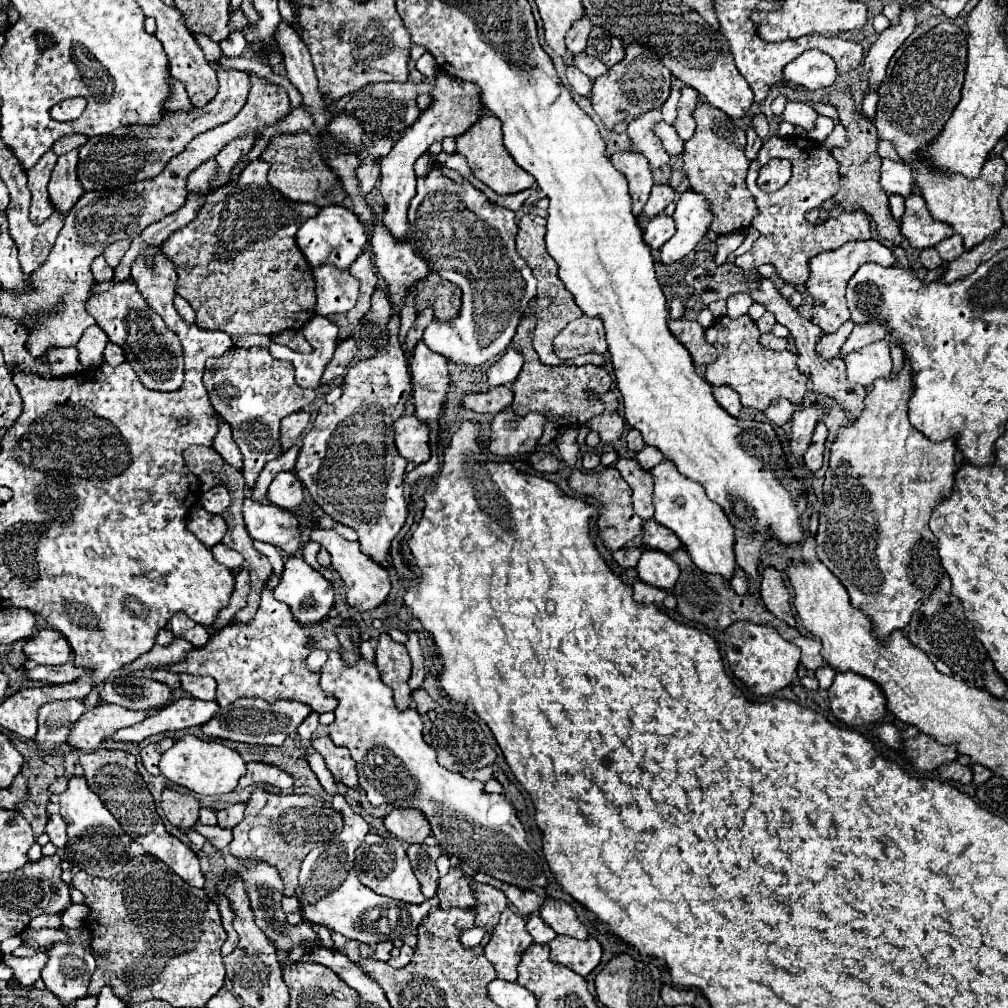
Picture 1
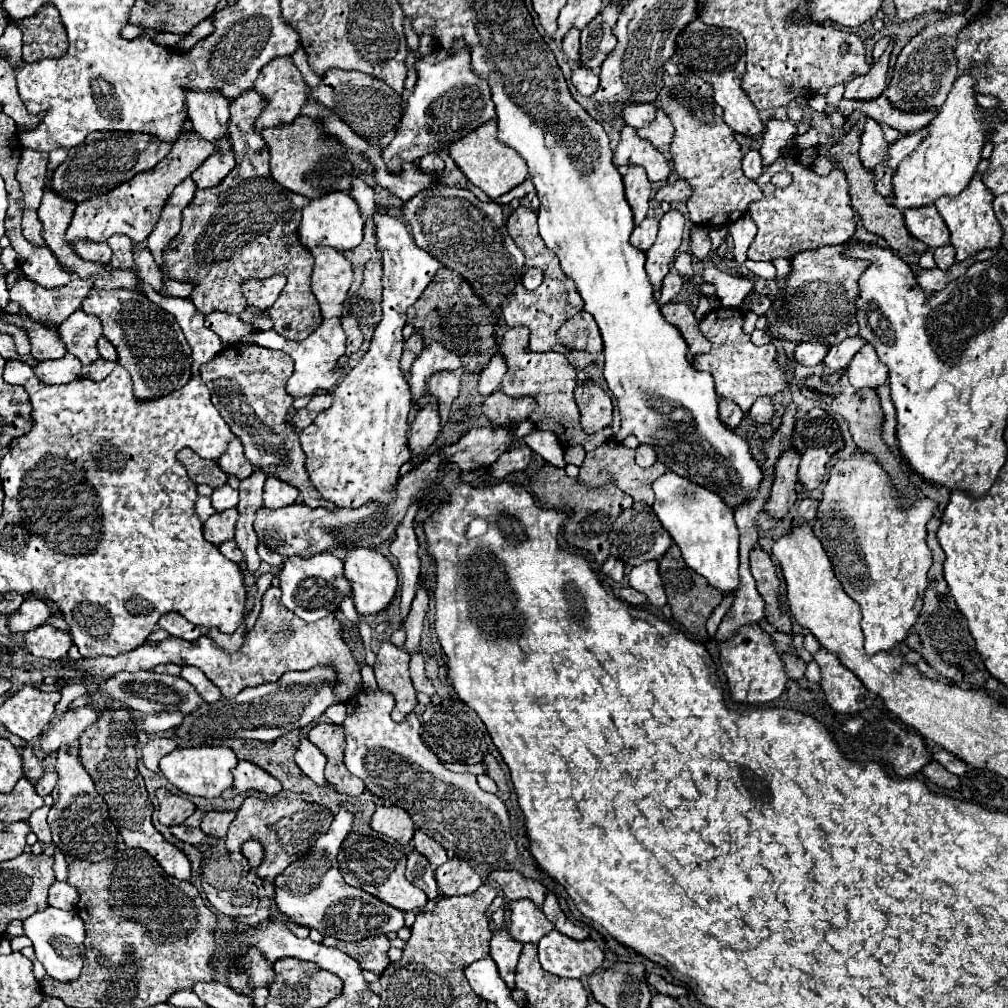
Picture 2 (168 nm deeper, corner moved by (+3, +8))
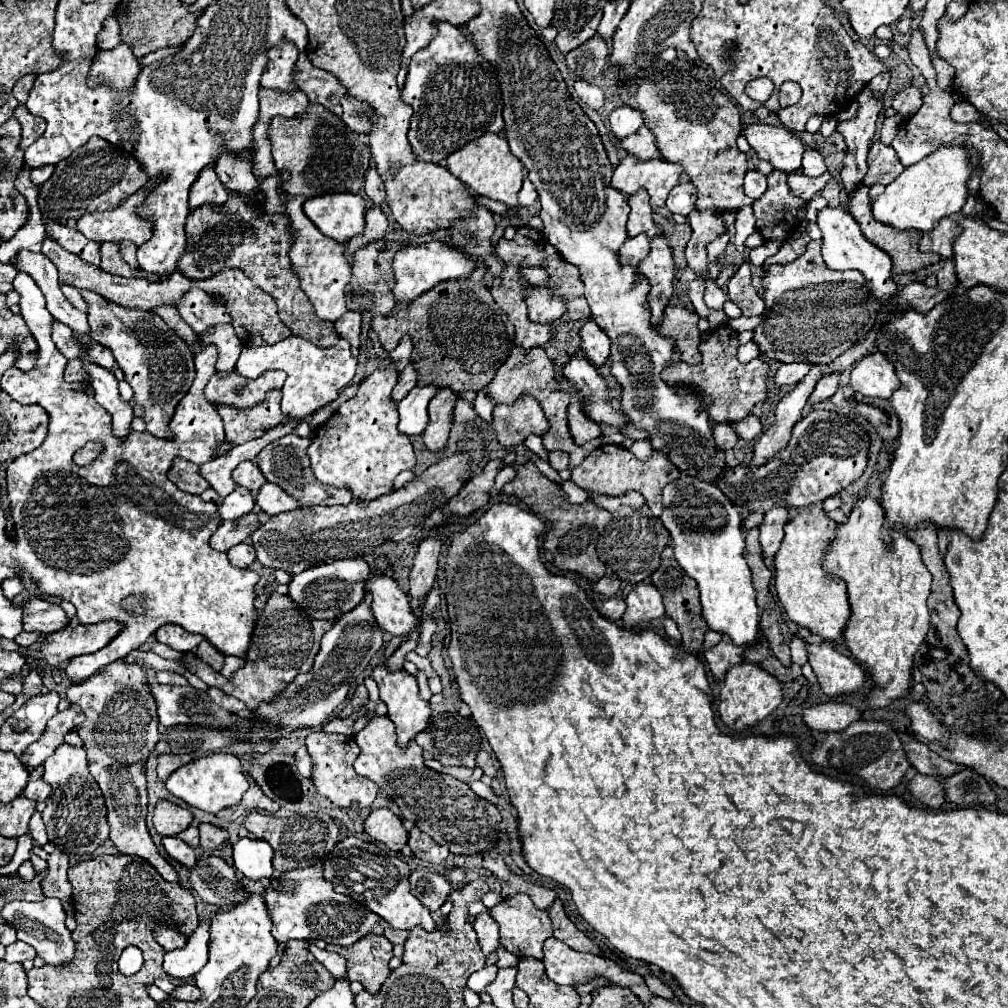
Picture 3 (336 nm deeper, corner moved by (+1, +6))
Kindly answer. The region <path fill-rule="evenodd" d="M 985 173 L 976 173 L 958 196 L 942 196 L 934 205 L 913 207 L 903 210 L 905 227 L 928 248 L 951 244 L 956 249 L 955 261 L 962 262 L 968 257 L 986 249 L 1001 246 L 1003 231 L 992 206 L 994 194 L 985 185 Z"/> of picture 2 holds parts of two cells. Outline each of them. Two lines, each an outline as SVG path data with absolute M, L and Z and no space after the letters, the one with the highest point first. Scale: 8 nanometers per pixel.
M976 173L958 196L942 196L934 202L950 231L950 242L956 249L955 261L962 262L968 257L986 249L1001 246L1003 231L992 206L994 194L985 185L985 173Z
M936 206L904 209L903 216L908 233L922 241L928 248L935 250L949 244L950 231Z

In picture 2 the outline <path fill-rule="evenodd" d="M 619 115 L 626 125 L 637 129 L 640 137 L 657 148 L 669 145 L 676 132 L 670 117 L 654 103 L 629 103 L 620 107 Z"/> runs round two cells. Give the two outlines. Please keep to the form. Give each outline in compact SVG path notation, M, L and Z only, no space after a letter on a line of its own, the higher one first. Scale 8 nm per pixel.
M629 103L620 107L619 115L624 119L626 125L638 131L644 125L652 124L656 120L657 105L654 103Z
M657 108L656 120L652 124L644 125L639 131L640 137L648 139L657 148L669 145L676 132L670 117L664 110Z

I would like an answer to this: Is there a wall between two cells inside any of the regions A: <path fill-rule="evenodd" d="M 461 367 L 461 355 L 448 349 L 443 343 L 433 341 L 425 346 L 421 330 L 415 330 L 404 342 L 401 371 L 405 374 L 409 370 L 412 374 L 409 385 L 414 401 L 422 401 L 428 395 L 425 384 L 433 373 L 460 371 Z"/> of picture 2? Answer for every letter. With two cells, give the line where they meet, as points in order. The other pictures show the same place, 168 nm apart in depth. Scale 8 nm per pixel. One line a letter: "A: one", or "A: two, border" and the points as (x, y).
A: two, border (425, 346), (415, 357), (410, 369)

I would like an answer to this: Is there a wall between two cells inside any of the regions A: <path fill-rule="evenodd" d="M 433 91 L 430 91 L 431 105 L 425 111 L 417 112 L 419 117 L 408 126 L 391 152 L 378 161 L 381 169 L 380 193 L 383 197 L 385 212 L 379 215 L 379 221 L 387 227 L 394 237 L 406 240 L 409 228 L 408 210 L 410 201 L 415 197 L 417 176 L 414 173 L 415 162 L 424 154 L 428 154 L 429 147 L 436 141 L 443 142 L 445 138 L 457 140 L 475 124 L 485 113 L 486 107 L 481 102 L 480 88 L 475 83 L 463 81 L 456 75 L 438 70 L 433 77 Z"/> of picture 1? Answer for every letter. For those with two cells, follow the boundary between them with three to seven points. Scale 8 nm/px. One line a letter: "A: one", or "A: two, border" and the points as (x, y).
A: one

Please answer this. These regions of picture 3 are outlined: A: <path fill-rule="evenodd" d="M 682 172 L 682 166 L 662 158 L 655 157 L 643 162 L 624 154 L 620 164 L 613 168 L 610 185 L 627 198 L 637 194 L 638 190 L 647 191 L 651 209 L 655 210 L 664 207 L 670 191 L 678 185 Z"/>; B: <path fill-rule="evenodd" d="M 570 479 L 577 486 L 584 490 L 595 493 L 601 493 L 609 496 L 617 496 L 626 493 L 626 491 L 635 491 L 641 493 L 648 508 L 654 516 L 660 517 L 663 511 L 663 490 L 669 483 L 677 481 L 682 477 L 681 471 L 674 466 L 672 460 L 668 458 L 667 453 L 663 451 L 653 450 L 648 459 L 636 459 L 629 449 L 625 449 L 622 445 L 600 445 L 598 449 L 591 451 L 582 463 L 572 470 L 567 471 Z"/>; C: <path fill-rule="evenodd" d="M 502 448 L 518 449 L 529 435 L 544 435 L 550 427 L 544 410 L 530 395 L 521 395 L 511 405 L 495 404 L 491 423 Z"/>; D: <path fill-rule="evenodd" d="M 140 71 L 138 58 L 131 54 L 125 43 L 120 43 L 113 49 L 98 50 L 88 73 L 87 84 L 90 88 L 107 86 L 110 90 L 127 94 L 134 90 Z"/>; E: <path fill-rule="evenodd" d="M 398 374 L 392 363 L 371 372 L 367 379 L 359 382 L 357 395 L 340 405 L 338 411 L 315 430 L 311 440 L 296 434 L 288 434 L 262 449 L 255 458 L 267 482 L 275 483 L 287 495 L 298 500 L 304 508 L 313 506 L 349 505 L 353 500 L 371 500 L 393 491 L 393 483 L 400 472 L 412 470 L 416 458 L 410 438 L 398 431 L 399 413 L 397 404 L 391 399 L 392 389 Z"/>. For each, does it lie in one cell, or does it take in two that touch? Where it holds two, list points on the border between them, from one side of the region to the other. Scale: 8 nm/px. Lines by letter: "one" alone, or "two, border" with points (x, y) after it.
A: one
B: one
C: one
D: one
E: two, border (311, 440), (306, 453), (313, 474), (322, 482), (347, 488), (355, 499)

